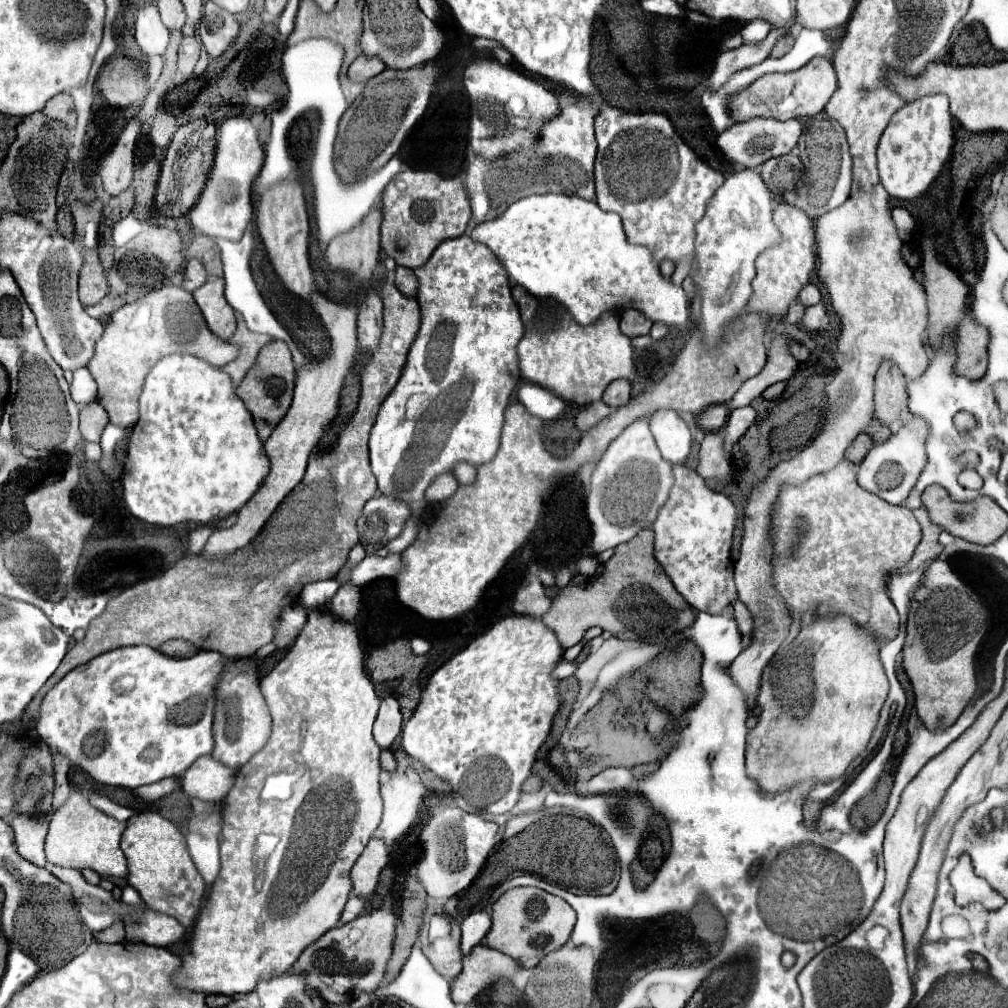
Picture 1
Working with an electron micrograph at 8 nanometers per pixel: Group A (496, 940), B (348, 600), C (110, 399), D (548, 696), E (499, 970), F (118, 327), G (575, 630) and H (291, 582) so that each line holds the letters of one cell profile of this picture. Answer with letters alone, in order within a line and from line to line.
A
B
C F
D
E
G
H

